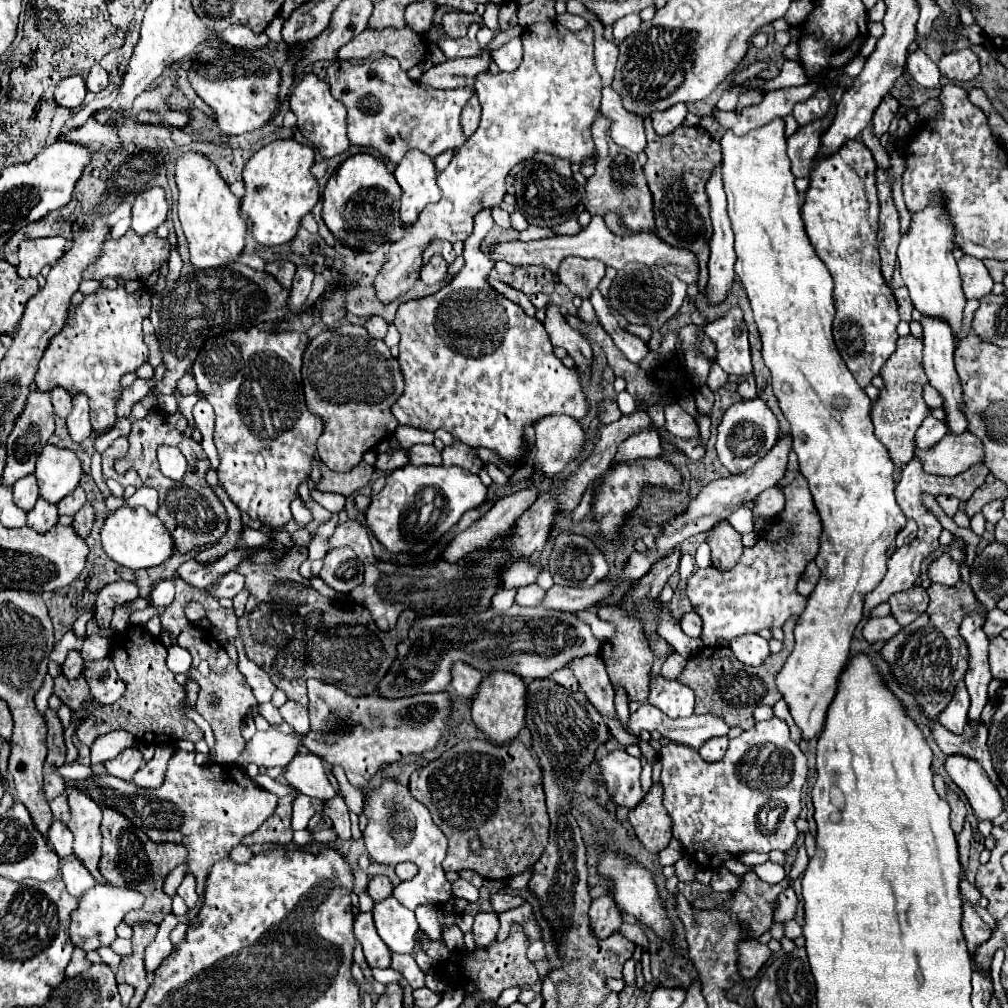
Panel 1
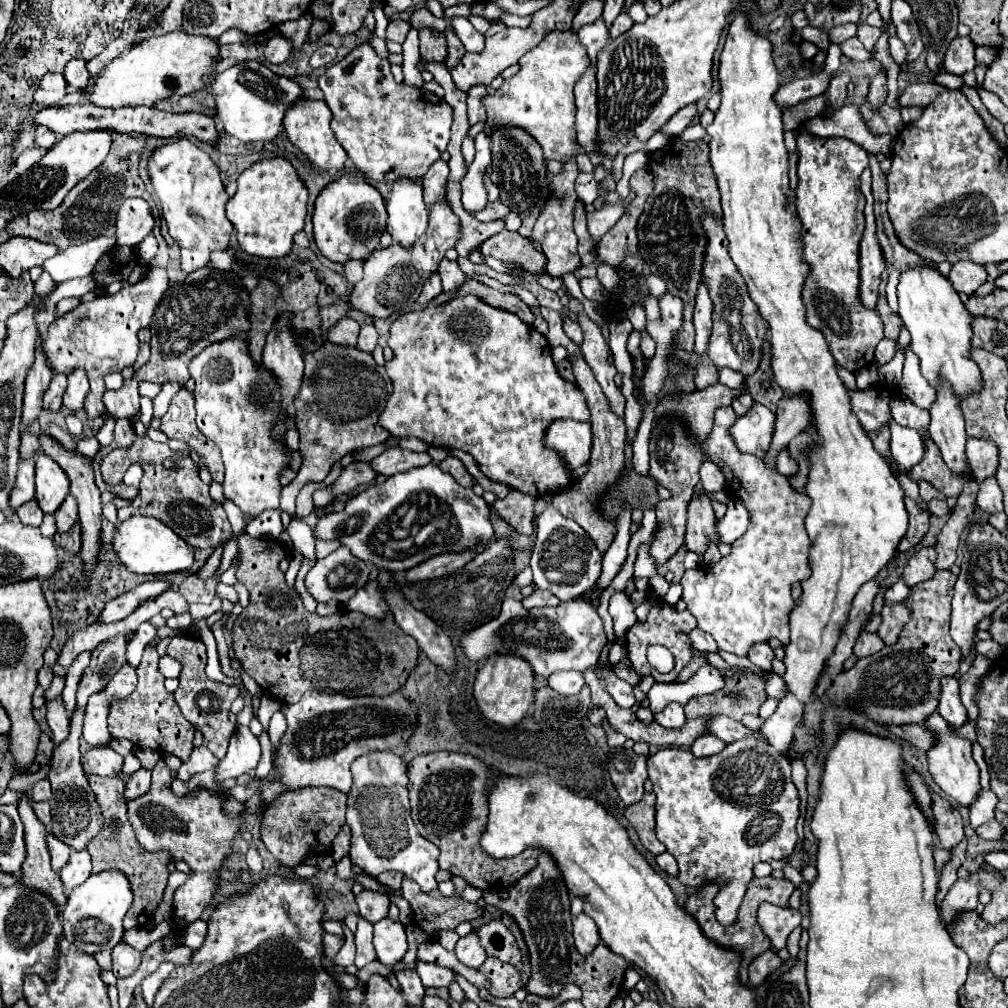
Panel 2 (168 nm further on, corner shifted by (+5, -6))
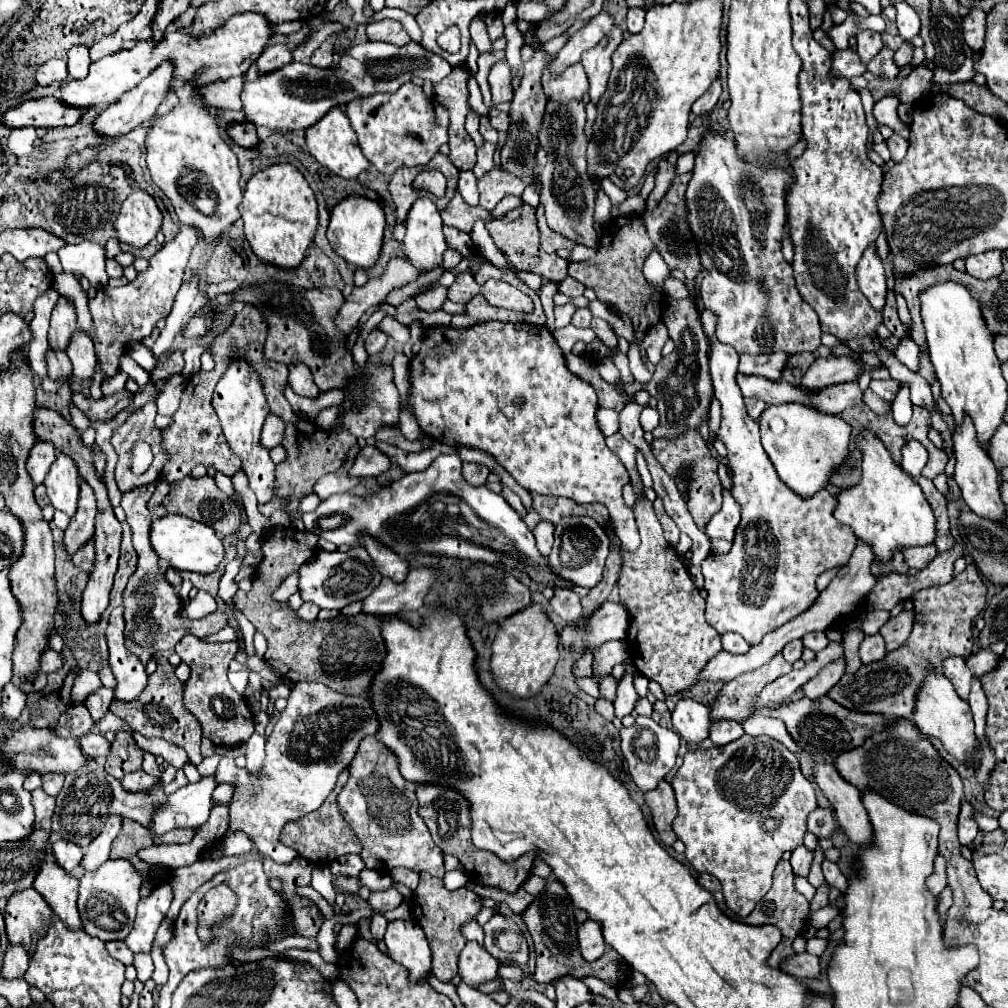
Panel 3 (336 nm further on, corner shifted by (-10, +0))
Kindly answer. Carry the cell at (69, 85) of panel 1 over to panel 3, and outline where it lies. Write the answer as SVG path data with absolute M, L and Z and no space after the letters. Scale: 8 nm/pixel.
M49 59L43 65L37 67L35 79L39 85L51 85L51 83L63 83L69 77L67 65L63 59Z

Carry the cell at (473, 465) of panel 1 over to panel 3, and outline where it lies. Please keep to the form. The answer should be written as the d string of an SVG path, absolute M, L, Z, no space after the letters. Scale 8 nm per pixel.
M463 463L463 479L469 485L485 485L489 475L489 469L483 465L475 465L475 463Z

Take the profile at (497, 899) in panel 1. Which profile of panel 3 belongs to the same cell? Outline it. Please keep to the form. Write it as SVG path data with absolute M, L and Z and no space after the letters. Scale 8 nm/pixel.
M421 873L419 887L415 889L413 901L411 901L411 915L423 927L423 931L429 939L429 945L433 949L433 975L439 981L449 981L453 975L457 975L459 951L465 945L463 937L459 935L459 927L461 927L461 923L475 919L479 909L481 909L481 899L477 893L473 893L465 887L461 887L457 891L447 891L443 887L441 879Z

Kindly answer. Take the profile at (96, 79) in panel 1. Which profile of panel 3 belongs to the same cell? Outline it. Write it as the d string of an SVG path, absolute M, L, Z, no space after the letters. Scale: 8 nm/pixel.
M71 47L67 53L67 71L73 79L87 77L87 69L91 65L87 47Z

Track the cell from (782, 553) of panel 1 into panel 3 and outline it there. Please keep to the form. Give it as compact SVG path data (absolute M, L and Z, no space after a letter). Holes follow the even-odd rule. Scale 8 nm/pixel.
M703 311L703 329L711 337L711 355L709 355L709 367L711 367L711 379L715 387L715 395L721 401L721 429L717 437L725 443L727 447L727 457L729 457L729 469L733 473L733 489L731 495L733 499L741 505L741 523L735 529L735 539L733 547L725 555L709 555L703 565L701 573L705 577L705 589L707 589L707 609L705 609L705 619L711 627L715 627L719 633L735 631L739 633L749 645L757 645L767 633L779 629L783 623L791 621L795 615L801 615L815 599L819 597L819 591L815 587L815 579L837 565L845 565L857 545L855 533L849 527L843 527L835 517L833 511L837 507L835 495L831 495L827 489L819 491L811 499L803 499L795 495L775 473L773 465L769 463L769 457L765 449L761 447L759 439L759 423L753 421L743 405L743 395L735 383L737 375L737 365L739 365L739 355L735 349L727 347L725 343L719 343L715 339L715 315L711 311ZM747 533L769 533L769 559L767 555L761 555L765 547L749 547L747 549ZM765 571L773 571L773 583L769 587L769 595L765 599Z

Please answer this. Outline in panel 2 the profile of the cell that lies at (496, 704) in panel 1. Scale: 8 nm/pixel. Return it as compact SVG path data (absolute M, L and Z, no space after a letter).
M488 657L488 661L478 667L474 681L474 699L478 703L480 713L492 721L502 725L504 729L512 729L518 725L534 703L534 673L532 667L520 657Z

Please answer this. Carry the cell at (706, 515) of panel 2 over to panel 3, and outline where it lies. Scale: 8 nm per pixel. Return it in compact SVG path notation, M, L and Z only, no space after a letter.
M687 431L683 435L679 435L679 439L653 439L651 443L651 451L655 455L655 459L659 461L659 465L671 475L671 477L687 477L687 509L693 515L695 523L705 529L705 523L711 519L711 515L715 515L721 507L721 481L717 477L717 459L711 455L705 439L697 433L697 431Z

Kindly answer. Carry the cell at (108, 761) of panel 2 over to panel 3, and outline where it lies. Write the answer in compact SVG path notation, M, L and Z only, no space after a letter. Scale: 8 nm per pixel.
M89 731L89 733L83 735L79 741L81 741L83 753L87 753L87 755L93 757L93 759L105 757L105 755L109 753L109 747L111 747L111 743L109 743L101 733L95 733L95 731Z

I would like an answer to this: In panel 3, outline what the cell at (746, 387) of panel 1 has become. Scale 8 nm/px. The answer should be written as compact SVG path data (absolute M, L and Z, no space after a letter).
M745 399L745 407L747 407L747 413L751 415L751 419L757 421L767 405L763 401L759 401L759 399Z

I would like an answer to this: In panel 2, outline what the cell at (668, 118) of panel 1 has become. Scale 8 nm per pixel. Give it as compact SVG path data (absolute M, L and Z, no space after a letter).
M688 105L688 107L680 109L678 113L674 113L668 119L668 123L664 125L664 129L660 129L660 131L666 133L666 135L670 135L670 137L678 137L690 125L690 121L694 119L694 115L696 115L696 105Z

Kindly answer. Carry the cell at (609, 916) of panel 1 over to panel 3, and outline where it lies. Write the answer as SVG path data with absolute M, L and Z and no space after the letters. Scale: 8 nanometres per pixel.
M591 919L581 923L577 927L577 943L579 943L579 951L583 953L583 959L587 959L587 961L599 959L605 951L605 941L603 941L599 923L591 921Z

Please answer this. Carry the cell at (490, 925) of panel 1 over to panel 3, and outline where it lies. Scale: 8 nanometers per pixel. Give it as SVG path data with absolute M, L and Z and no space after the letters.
M475 941L465 943L461 955L459 955L459 977L469 987L479 987L483 983L499 979L499 961L493 959L485 947L481 947Z

